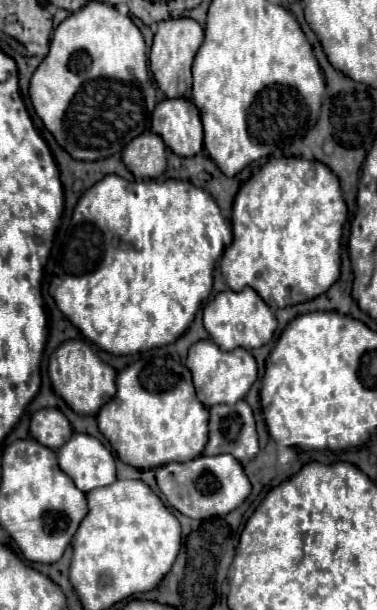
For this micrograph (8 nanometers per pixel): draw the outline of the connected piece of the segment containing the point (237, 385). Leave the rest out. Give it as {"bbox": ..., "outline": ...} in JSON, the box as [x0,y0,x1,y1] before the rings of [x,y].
{"bbox":[186,340,256,408],"outline":[[[200,340],[194,346],[190,346],[188,350],[188,358],[186,358],[186,368],[192,372],[192,382],[198,394],[198,400],[210,408],[214,404],[236,404],[238,400],[242,400],[250,386],[256,380],[256,360],[254,356],[244,350],[244,348],[236,348],[230,352],[220,350],[212,340]]]}

